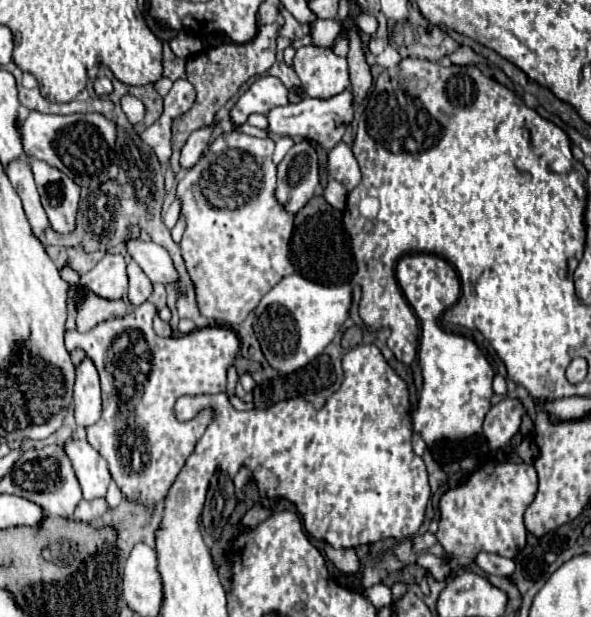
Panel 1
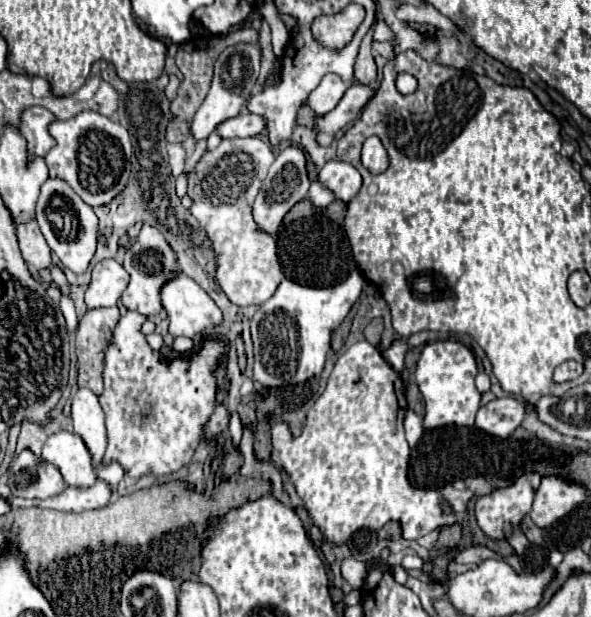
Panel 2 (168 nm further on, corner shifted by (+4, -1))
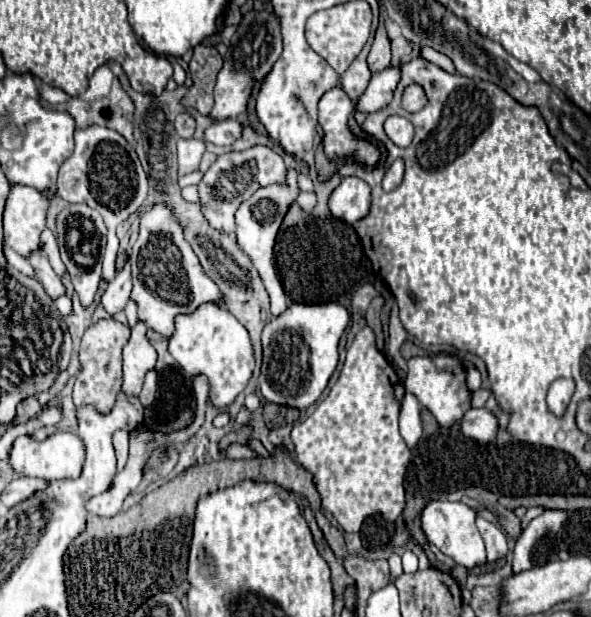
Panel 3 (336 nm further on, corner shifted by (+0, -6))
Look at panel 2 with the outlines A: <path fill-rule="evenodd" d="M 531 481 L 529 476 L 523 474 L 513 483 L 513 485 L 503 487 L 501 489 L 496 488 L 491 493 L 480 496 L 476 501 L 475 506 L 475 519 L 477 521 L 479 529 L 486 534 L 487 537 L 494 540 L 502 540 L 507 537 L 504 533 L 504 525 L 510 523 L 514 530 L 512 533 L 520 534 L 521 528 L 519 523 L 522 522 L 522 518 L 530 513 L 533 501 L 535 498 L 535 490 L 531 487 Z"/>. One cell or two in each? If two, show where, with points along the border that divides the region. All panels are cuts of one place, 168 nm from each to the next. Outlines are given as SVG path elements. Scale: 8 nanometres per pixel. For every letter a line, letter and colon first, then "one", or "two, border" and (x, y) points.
A: one

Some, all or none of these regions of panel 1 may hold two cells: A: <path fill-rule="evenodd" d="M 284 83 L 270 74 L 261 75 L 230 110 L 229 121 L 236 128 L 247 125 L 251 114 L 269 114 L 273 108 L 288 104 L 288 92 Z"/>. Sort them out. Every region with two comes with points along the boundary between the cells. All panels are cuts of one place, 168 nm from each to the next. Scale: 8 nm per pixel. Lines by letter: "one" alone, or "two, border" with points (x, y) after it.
A: one

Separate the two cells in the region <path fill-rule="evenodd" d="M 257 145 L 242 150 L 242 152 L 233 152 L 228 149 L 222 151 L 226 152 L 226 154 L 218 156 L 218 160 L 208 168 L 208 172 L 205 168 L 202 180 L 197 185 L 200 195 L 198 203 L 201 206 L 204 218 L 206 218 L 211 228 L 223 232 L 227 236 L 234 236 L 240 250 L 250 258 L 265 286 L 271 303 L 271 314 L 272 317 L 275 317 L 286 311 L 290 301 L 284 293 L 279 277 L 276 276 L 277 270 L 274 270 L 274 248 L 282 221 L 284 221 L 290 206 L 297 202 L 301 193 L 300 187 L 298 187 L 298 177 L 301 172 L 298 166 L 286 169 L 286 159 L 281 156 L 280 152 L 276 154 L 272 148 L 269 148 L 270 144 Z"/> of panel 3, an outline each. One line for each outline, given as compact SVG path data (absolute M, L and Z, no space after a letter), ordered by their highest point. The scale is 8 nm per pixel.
M257 144L246 150L233 152L228 149L222 151L226 154L218 156L218 160L207 169L205 168L198 186L200 201L204 218L211 228L233 237L236 234L235 212L239 205L248 200L253 194L269 184L282 183L285 180L286 159L280 152L274 152L270 144Z
M298 166L286 169L285 180L282 183L269 184L269 186L259 188L251 198L242 202L242 205L238 207L238 211L235 212L237 229L234 237L237 239L240 250L250 258L252 265L256 267L256 271L260 279L262 279L271 303L272 317L285 312L286 307L290 303L287 295L284 293L279 277L276 276L277 270L274 270L274 248L282 221L284 221L290 206L297 202L301 193L300 187L298 187L300 173Z

